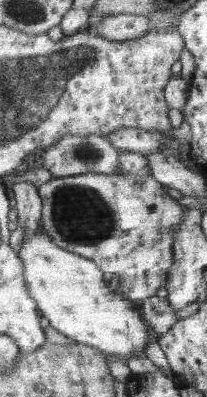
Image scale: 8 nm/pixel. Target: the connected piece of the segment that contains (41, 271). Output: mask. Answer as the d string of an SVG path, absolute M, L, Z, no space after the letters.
M45 231L24 238L19 249L32 298L49 325L73 341L100 348L126 362L132 353L140 353L153 334L142 318L136 302L112 292L104 279L104 270L92 258L64 249Z

